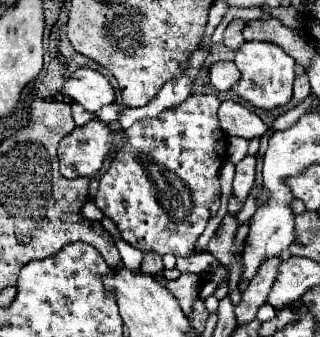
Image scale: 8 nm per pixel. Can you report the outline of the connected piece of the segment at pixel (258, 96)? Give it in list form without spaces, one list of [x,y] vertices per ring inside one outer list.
[[[246,41],[234,59],[236,67],[240,69],[242,77],[232,87],[244,101],[252,103],[260,109],[274,109],[280,105],[286,105],[292,99],[292,81],[294,81],[294,59],[286,55],[278,45],[274,43],[262,43],[262,41]]]

